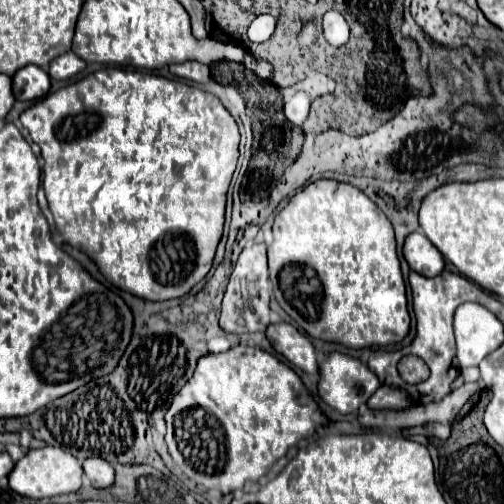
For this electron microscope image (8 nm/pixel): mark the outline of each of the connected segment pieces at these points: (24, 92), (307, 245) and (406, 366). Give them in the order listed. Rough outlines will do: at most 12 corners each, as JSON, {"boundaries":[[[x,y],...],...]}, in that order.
{"boundaries":[[[37,65],[13,75],[19,101],[35,101],[49,93],[51,77]],[[349,183],[291,197],[277,303],[361,349],[409,333],[395,233]],[[404,356],[398,370],[402,379],[408,384],[425,381],[430,374],[423,361],[423,373],[415,368],[411,358]]]}

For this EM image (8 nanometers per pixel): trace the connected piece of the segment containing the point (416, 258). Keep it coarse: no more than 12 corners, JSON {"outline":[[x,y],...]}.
{"outline":[[421,231],[405,239],[403,257],[413,271],[435,277],[443,255]]}

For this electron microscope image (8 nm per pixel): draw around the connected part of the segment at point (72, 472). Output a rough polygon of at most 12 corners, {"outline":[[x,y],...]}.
{"outline":[[57,447],[29,449],[9,487],[31,499],[73,493],[81,463]]}

